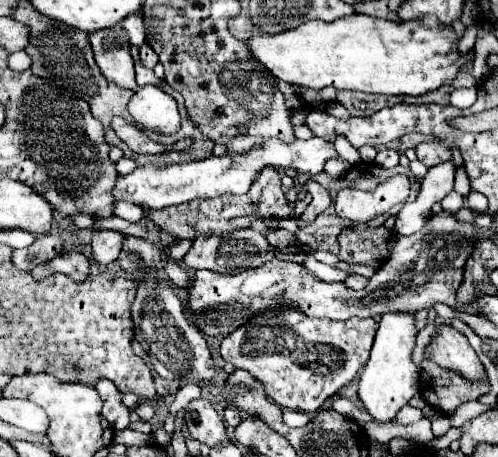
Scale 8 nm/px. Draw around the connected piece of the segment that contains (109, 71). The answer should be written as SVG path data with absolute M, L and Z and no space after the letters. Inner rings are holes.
M117 24L117 28L107 28L91 34L89 42L93 46L99 70L109 82L121 88L131 88L131 90L139 88L135 84L135 70L133 70L135 62L129 54L129 40L121 24Z

